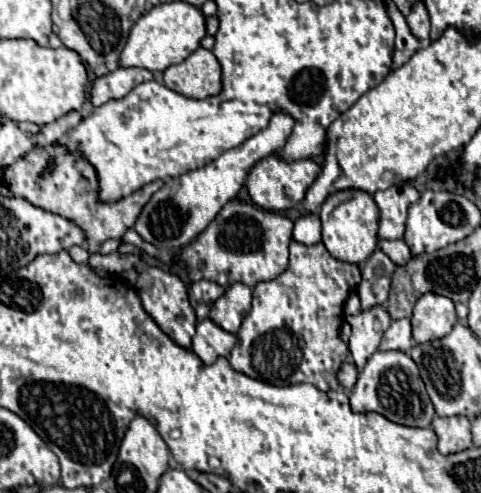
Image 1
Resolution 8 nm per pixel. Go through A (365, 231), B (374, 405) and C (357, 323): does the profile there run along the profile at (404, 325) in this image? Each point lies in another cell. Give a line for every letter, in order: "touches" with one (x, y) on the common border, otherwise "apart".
A: apart
B: touches (392, 350)
C: touches (383, 333)

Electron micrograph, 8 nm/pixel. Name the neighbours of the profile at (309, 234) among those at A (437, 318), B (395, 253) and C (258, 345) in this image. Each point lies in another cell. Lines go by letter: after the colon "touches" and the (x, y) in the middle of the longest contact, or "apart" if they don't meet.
A: apart
B: apart
C: touches (305, 243)

